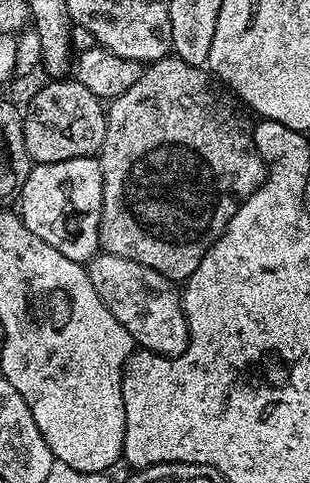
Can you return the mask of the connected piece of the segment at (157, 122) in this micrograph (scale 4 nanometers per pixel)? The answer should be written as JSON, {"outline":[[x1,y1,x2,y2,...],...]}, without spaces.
{"outline":[[170,55,158,61,148,62,142,68,139,79,123,91,123,95,112,98,107,105,105,118,105,138,101,144,99,160,103,171,103,211,99,223,99,239,101,249,111,255,119,255,128,261,143,263,174,283,184,283,189,276,203,263,203,255,209,246,217,241,217,237,227,227,227,223,235,215,239,202,246,201,258,187,265,182,265,158,262,150,255,147,253,138,254,122,249,121,250,114,244,105,226,91,220,84,215,83,204,68,187,63,176,55]]}

